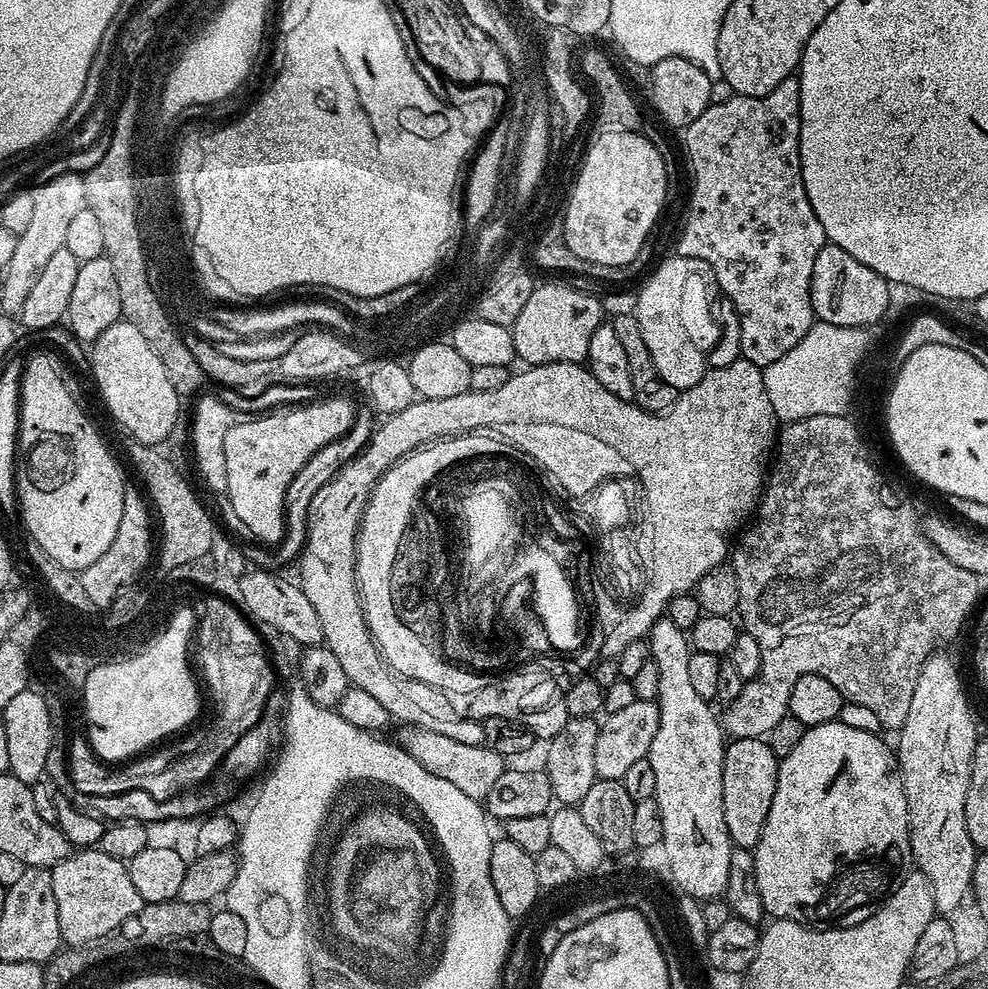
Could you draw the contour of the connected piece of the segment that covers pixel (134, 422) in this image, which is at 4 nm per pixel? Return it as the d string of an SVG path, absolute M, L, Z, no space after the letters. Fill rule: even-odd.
M123 318L114 326L110 326L91 345L90 350L90 373L96 379L100 387L100 396L108 407L108 412L125 428L131 439L140 443L159 446L163 444L173 431L178 428L176 419L180 416L180 404L182 397L174 390L170 378L166 374L166 366L162 366L162 358L146 342L142 330L127 323Z

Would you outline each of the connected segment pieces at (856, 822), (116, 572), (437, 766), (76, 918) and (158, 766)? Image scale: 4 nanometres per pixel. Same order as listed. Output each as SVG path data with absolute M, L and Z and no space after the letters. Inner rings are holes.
M840 719L831 720L813 728L805 728L802 742L798 742L798 746L794 746L794 750L790 750L790 754L786 754L779 761L780 769L776 775L774 802L770 802L770 814L766 814L766 822L762 826L762 838L758 838L752 852L758 895L762 898L762 906L769 917L778 920L796 920L800 917L800 912L808 908L808 904L816 904L816 896L820 896L820 888L824 888L824 880L832 876L832 868L836 868L836 860L840 860L840 856L860 856L860 852L880 852L880 848L888 848L888 844L904 844L905 838L908 837L908 807L904 783L900 781L898 761L893 749L889 745L887 748L879 740L880 738L874 732L854 730L854 726L846 726Z
M132 482L125 483L122 518L118 521L118 534L114 534L114 542L110 542L110 547L79 573L90 602L107 604L112 598L112 593L117 591L116 588L120 588L120 584L125 580L131 579L133 572L149 567L154 556L152 520L154 524L154 516L145 493L140 488L136 489Z
M404 726L399 729L400 737L398 743L400 747L414 758L430 774L438 774L438 778L446 778L446 782L458 786L462 794L470 794L470 798L483 801L494 788L500 775L505 772L505 757L498 755L494 750L490 750L484 744L478 746L465 746L462 742L454 742L454 738L446 738L446 734L434 734L434 730L426 730L415 726Z
M86 848L73 851L62 862L51 868L52 881L54 882L54 902L58 902L58 926L60 939L65 945L79 946L111 936L128 919L139 917L145 902L134 888L131 876L128 873L129 865L118 858L110 858L110 854L101 852L96 848Z
M224 603L216 604L216 612L206 617L208 624L198 625L204 630L204 646L198 650L198 657L206 672L204 680L212 690L212 708L216 711L216 717L213 718L212 724L196 728L200 736L189 731L192 740L181 735L147 754L129 759L127 764L131 768L140 768L140 780L132 780L132 784L128 784L128 791L144 791L148 788L147 794L164 800L166 794L172 795L176 782L203 785L203 780L221 767L227 754L224 748L216 748L216 756L212 756L212 748L208 748L204 740L208 740L208 736L216 736L216 740L228 740L228 744L234 746L247 731L254 728L269 707L274 695L272 664L268 661L268 652L264 649L259 634L251 628L253 625L249 617L235 603L230 608L224 608ZM224 732L236 732L236 736L224 736ZM188 760L192 760L192 768L188 768Z

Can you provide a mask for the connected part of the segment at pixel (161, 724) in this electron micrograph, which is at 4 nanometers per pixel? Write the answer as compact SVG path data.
M180 612L167 635L145 656L127 664L102 664L90 671L82 687L84 712L92 723L86 736L101 761L127 761L183 733L199 714L200 696L188 665L188 639L193 639L196 627L189 612Z

